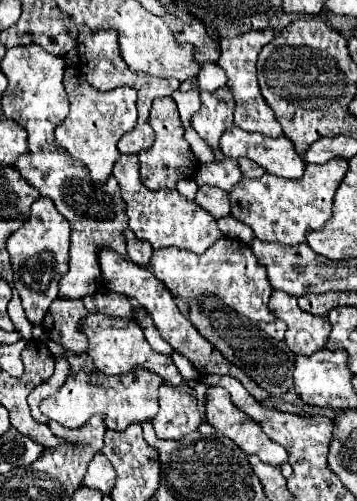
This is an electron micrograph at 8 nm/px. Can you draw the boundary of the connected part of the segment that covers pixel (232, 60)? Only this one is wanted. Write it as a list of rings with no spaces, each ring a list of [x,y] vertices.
[[[252,30],[252,32],[244,32],[236,38],[222,38],[220,40],[220,60],[218,66],[224,68],[226,76],[228,76],[228,88],[232,90],[234,98],[236,98],[236,108],[234,108],[234,124],[246,132],[260,132],[266,136],[280,136],[282,128],[278,124],[278,120],[274,118],[272,108],[266,104],[266,100],[260,94],[258,82],[256,82],[256,58],[258,52],[262,50],[262,46],[266,46],[270,40],[274,38],[272,30]]]

